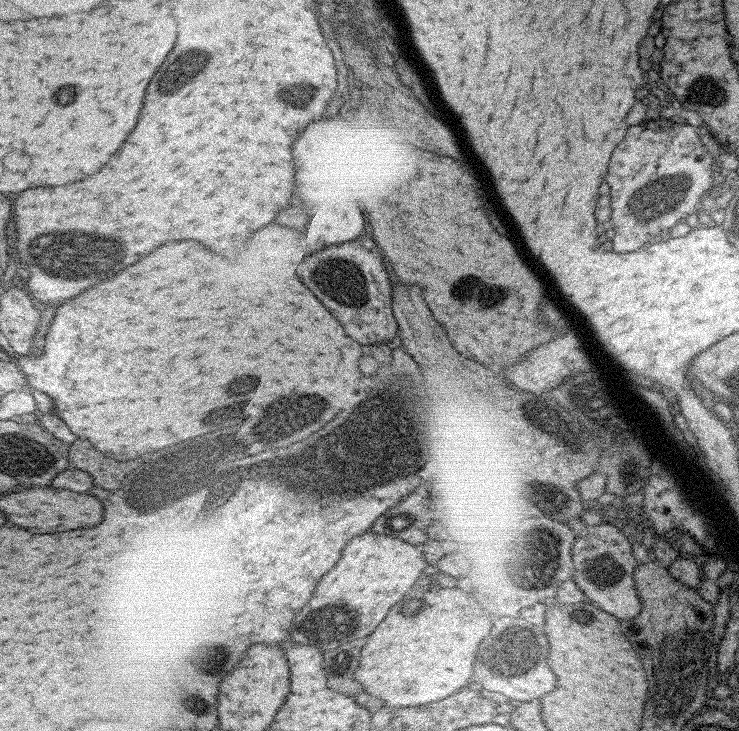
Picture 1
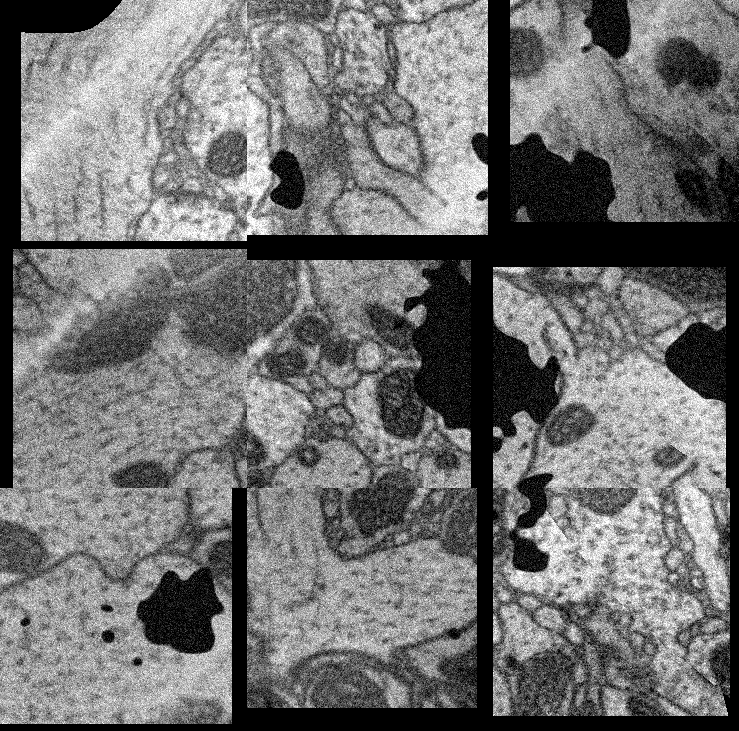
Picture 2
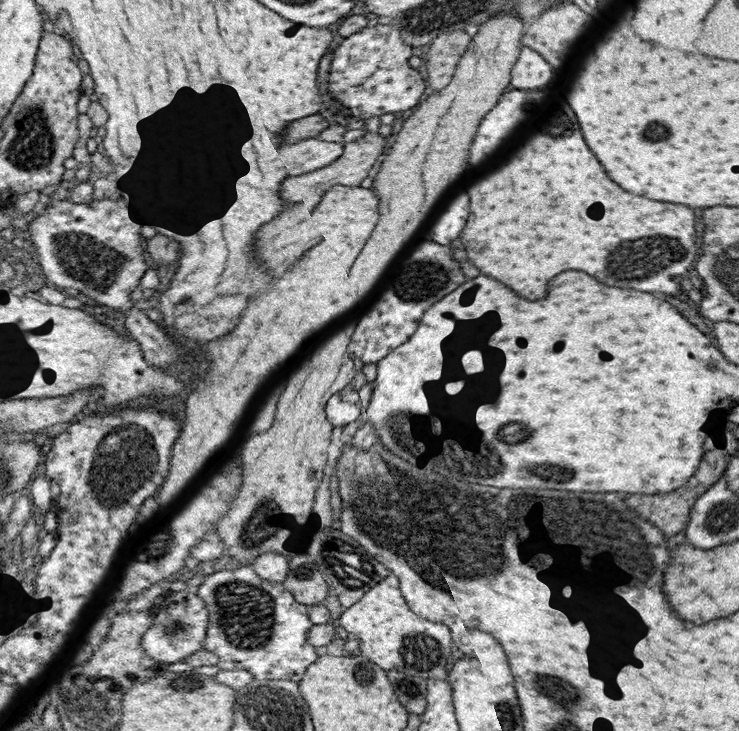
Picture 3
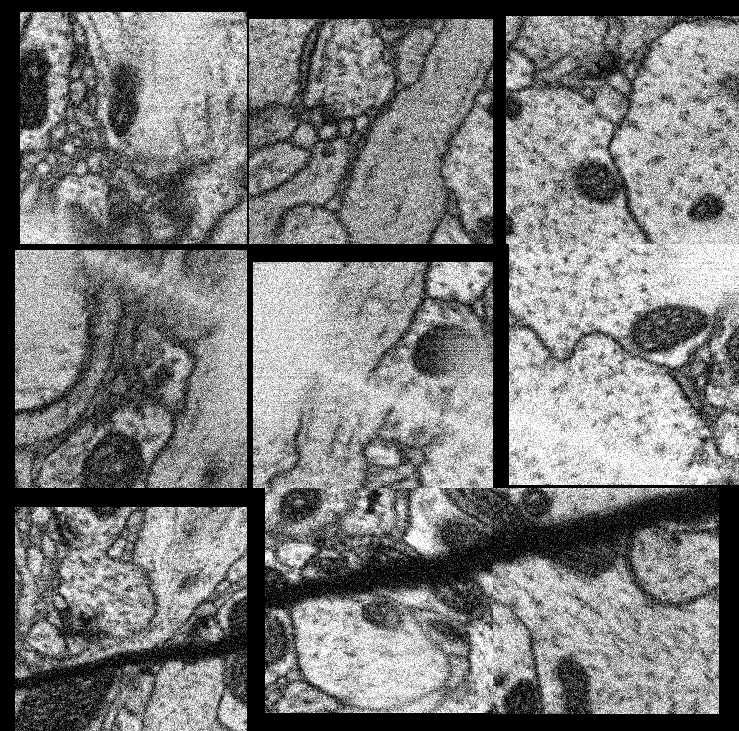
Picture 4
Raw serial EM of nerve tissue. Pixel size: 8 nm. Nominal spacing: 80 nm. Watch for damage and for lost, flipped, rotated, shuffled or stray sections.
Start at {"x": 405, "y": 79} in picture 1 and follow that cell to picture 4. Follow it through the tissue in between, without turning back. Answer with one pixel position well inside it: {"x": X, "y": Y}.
{"x": 267, "y": 168}

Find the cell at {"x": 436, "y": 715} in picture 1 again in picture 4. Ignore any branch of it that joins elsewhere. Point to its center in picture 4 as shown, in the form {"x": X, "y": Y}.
{"x": 298, "y": 704}

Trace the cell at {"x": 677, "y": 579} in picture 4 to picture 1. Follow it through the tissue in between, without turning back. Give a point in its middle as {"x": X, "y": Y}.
{"x": 46, "y": 511}

